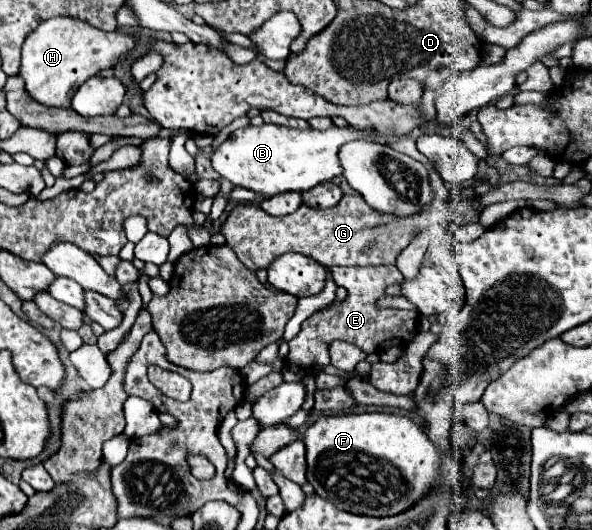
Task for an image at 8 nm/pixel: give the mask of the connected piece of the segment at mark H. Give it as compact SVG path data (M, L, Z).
M54 17L44 21L22 45L20 77L26 81L26 91L38 103L48 107L70 107L70 101L86 79L102 69L114 67L122 57L136 47L132 35L120 31L102 31L76 17Z

